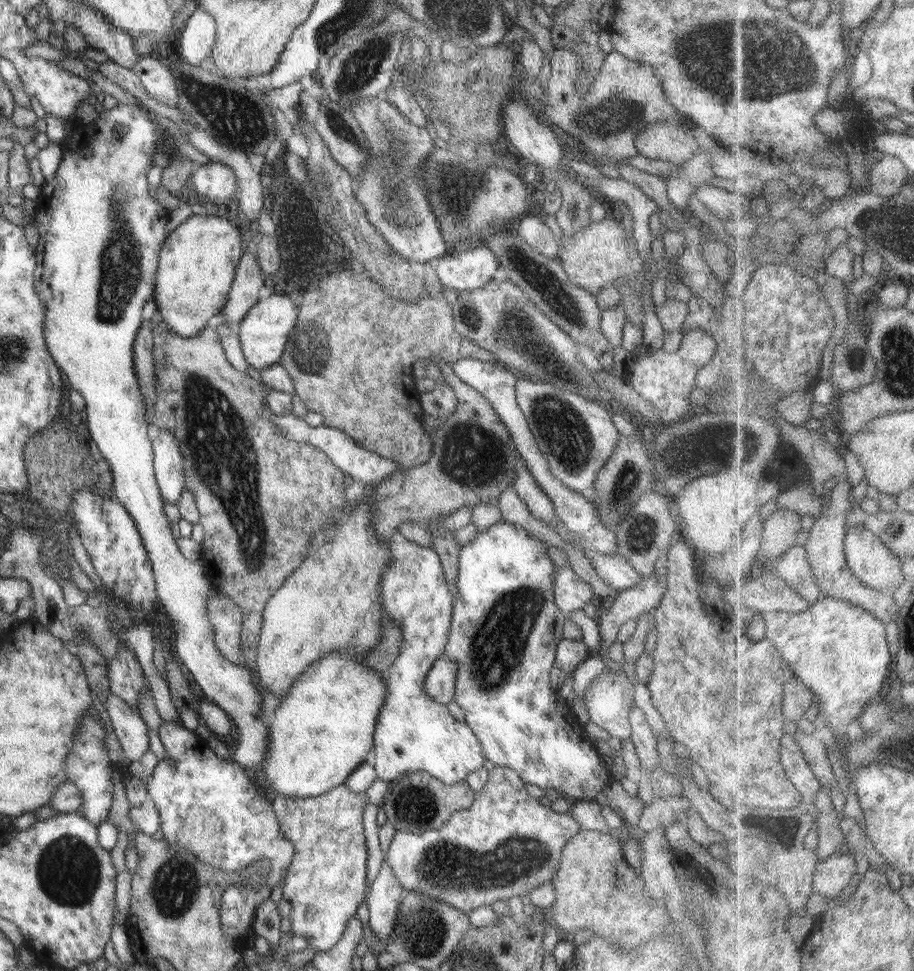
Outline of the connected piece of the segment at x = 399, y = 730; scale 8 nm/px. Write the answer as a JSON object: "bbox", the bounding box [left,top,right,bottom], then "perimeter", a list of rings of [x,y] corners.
{"bbox":[370,530,486,784],"perimeter":[[[399,530],[393,532],[387,544],[389,564],[380,579],[380,606],[384,615],[400,625],[402,645],[398,658],[394,659],[394,663],[385,673],[386,697],[383,698],[383,706],[376,719],[370,760],[377,778],[384,782],[390,783],[404,773],[424,771],[444,784],[456,784],[466,780],[466,776],[471,772],[482,768],[486,759],[484,748],[470,726],[456,720],[446,705],[431,700],[424,688],[424,679],[430,667],[444,654],[444,647],[448,643],[455,598],[444,577],[440,558],[432,547],[424,547],[406,539]]]}

